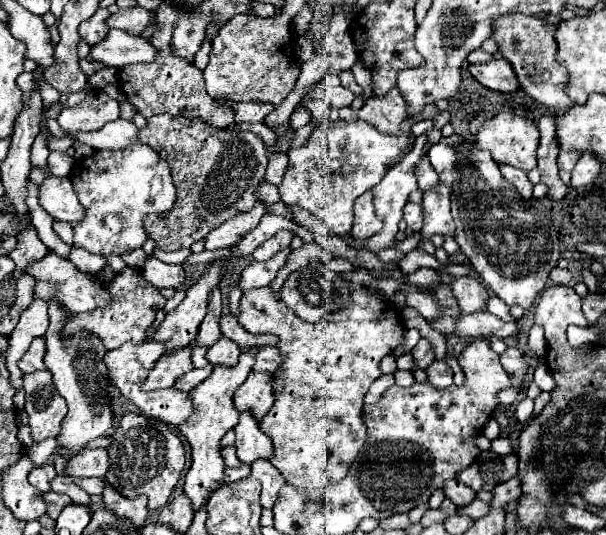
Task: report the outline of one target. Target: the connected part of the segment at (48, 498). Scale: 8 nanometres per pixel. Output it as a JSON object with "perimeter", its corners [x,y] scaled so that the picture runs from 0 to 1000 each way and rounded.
{"perimeter":[[[83,918],[79,925],[69,925],[69,933],[76,936],[76,944],[79,944],[79,963],[83,963],[86,970],[92,970],[92,966],[99,963],[99,955],[116,940],[112,925],[99,925],[99,921],[92,921],[92,918]]]}

